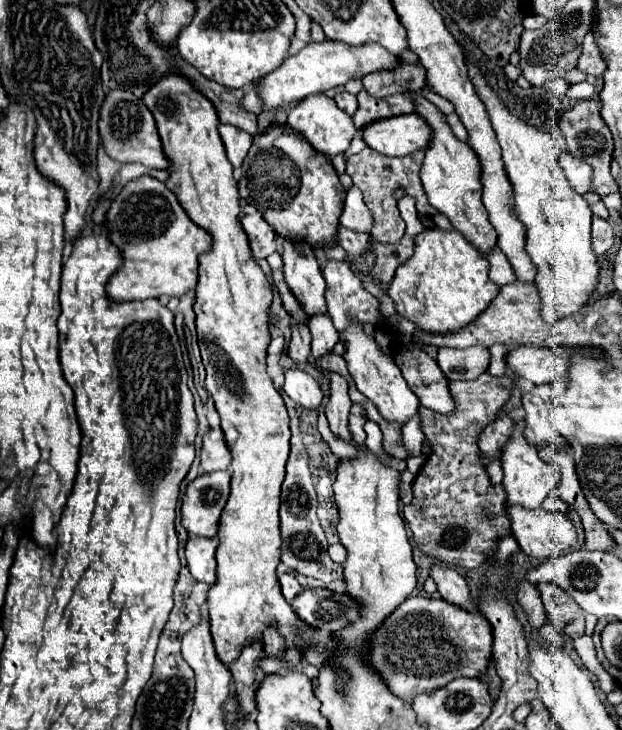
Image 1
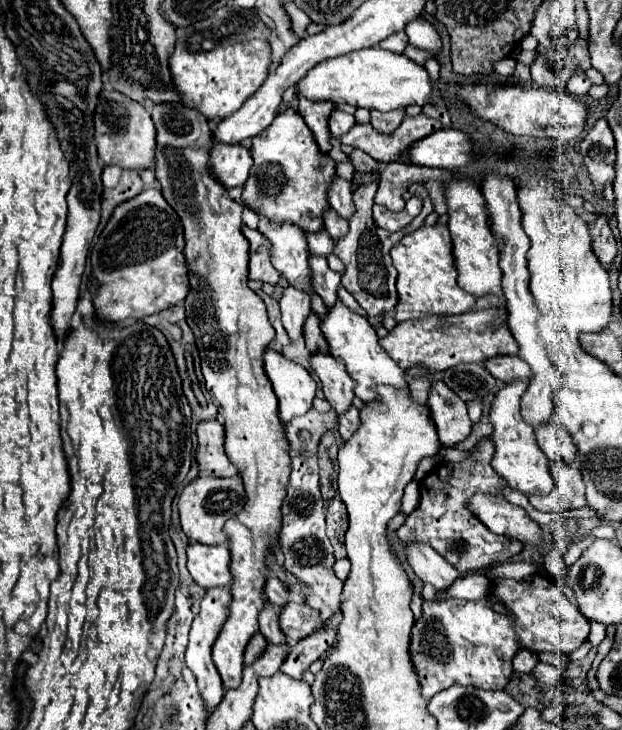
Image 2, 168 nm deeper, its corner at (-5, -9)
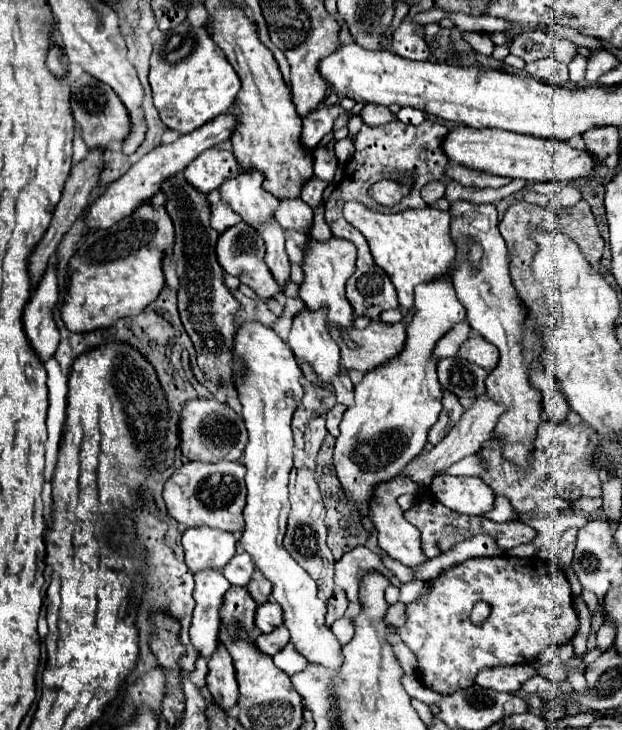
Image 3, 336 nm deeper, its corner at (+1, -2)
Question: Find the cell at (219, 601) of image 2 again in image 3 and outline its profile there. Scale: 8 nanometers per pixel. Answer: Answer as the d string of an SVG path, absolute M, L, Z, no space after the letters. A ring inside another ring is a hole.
M203 569L203 573L195 573L195 591L193 597L197 607L193 611L191 621L191 643L203 655L211 657L217 649L217 635L219 635L219 607L223 603L223 595L231 583L223 577L219 569Z

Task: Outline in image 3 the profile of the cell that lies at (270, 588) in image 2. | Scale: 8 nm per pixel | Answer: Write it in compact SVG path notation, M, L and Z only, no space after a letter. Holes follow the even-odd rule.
M241 553L241 555L235 555L225 567L223 567L223 575L225 579L231 583L231 585L239 585L239 587L245 587L253 575L253 563L251 563L251 557L247 553Z

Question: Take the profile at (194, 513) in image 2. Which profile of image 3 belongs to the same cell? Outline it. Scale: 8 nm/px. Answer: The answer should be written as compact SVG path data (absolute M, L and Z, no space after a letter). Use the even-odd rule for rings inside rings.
M189 461L183 463L165 483L163 499L169 515L185 527L217 527L229 533L243 531L243 507L245 507L245 469L241 463L219 461Z

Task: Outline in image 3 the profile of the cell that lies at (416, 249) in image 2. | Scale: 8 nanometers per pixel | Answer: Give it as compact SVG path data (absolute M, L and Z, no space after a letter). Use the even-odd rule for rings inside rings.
M347 201L343 215L355 229L365 235L373 261L383 267L383 271L387 271L403 309L411 309L415 285L441 277L449 271L449 265L455 259L455 243L449 241L449 211L425 207L405 209L399 213L377 213L359 201Z

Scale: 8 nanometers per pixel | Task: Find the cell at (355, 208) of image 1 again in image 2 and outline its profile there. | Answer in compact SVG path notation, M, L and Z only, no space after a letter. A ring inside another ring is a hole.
M335 176L333 184L329 188L329 204L345 220L349 220L349 216L353 216L355 208L353 208L353 190L351 190L349 180Z

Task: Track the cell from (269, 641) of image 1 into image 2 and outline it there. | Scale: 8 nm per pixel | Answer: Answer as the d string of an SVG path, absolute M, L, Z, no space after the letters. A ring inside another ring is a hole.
M265 604L263 612L259 614L261 634L265 636L265 640L269 644L287 644L285 634L281 632L281 626L279 626L279 620L277 620L279 614L281 614L281 610L277 610L275 604Z

